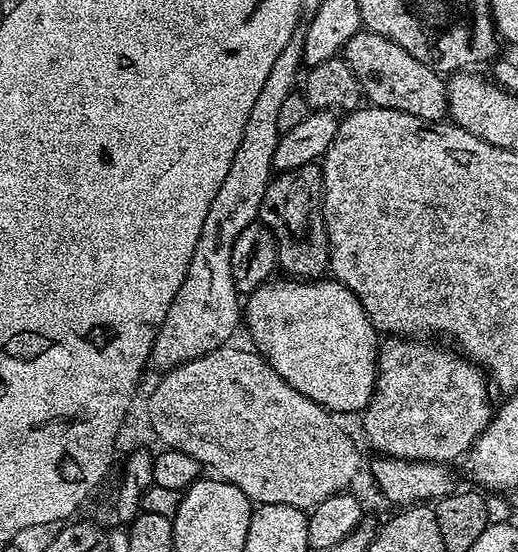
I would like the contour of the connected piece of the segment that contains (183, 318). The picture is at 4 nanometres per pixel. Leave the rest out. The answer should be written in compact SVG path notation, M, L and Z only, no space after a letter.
M296 34L281 50L277 62L273 62L273 70L265 77L257 99L253 101L253 110L249 110L249 118L245 122L245 134L241 134L241 146L237 146L237 154L233 154L233 166L229 166L229 174L225 174L225 182L221 182L221 190L217 190L217 198L213 198L213 206L209 206L209 214L205 214L205 226L201 226L201 238L197 238L197 246L193 250L193 258L189 262L189 270L185 274L185 282L181 282L181 290L177 290L177 298L169 306L165 314L165 322L161 322L161 330L157 330L157 338L153 342L150 363L159 370L170 370L179 364L193 362L193 358L201 358L213 350L230 345L231 335L235 327L241 324L241 294L233 282L233 242L237 242L237 234L245 230L245 226L259 220L259 207L265 198L265 190L273 179L273 150L277 150L277 142L281 135L277 126L277 117L285 98L296 91L301 80L303 62L303 36Z

